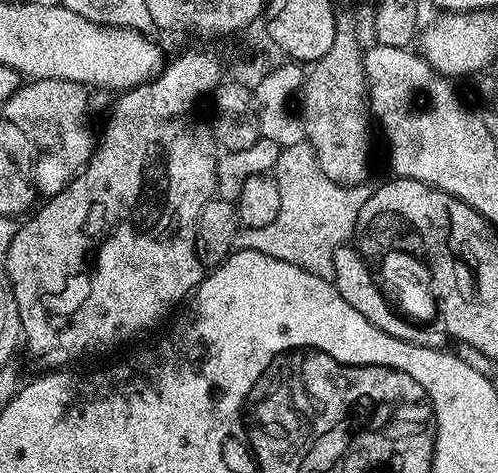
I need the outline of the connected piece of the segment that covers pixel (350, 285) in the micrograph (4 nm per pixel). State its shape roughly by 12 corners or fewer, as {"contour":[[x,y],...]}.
{"contour":[[354,246],[335,251],[334,287],[371,325],[397,340],[442,348],[442,330],[391,308]]}

